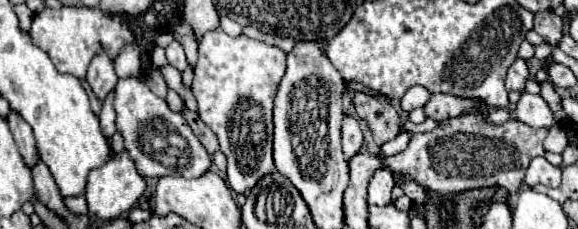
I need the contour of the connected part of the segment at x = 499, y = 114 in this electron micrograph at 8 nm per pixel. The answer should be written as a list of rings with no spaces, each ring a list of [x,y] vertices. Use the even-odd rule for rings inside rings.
[[[522,91],[516,109],[498,109],[488,112],[488,121],[494,121],[495,125],[502,124],[508,119],[520,119],[530,127],[546,127],[546,129],[558,125],[548,103],[540,95],[528,95],[526,91]]]

